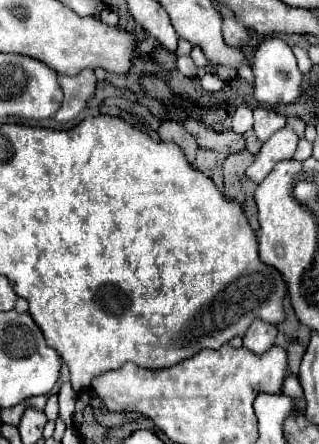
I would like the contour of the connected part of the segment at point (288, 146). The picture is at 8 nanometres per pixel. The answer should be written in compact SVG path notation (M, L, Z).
M285 127L285 129L279 129L271 135L271 139L267 139L259 153L255 155L255 161L247 167L247 177L259 185L267 173L275 167L277 161L281 159L287 159L287 157L293 157L295 153L295 147L297 147L297 141L299 137L295 135L295 131L291 127Z

